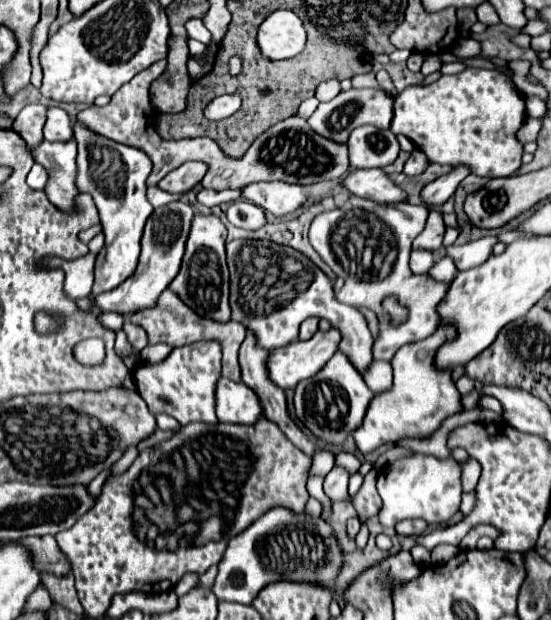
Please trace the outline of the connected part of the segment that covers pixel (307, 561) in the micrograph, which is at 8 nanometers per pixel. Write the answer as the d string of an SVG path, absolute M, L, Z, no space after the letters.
M271 508L269 512L265 512L261 518L257 518L245 532L241 532L239 536L229 540L229 546L225 550L223 560L219 562L219 574L215 578L213 584L213 592L217 596L217 600L227 600L227 602L237 602L237 604L251 604L255 600L255 596L273 582L303 582L303 584L317 584L317 586L325 586L335 594L335 584L337 584L337 576L341 572L345 564L343 558L343 550L337 542L337 536L333 534L333 528L329 526L329 522L315 518L315 526L313 520L305 514L295 514L287 508Z

